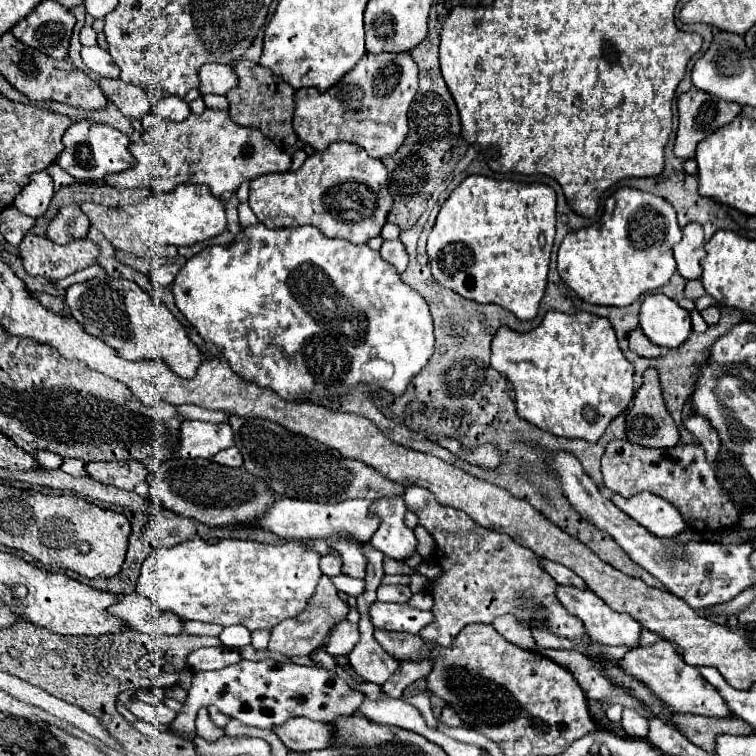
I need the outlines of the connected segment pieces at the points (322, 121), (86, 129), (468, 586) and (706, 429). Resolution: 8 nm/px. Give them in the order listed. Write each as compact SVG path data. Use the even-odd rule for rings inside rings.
M365 53L361 61L355 65L351 73L347 73L333 89L327 89L325 93L319 93L317 89L299 89L295 93L295 117L293 117L293 129L299 135L299 139L317 151L327 149L333 141L347 141L363 147L369 157L383 159L391 153L395 153L401 143L405 141L409 129L407 129L407 111L417 93L417 65L411 59L409 53L381 53L371 55Z
M77 121L63 135L63 145L65 149L55 163L79 183L103 183L107 175L121 173L135 165L135 157L129 153L129 137L109 125Z
M409 487L403 499L407 509L417 513L419 525L423 525L433 535L439 553L445 555L439 557L443 575L437 579L441 581L433 583L431 593L435 599L433 615L437 621L421 631L421 639L427 648L422 649L419 661L401 661L397 673L393 673L393 677L381 685L385 697L401 697L405 687L425 679L433 665L429 657L433 645L449 647L465 625L491 623L497 615L513 613L521 621L549 621L553 633L563 635L573 643L589 643L581 621L577 621L577 617L573 617L553 595L553 587L557 583L543 573L539 567L539 557L533 555L527 547L519 545L505 533L477 525L465 511L441 505L425 487Z
M697 413L685 419L685 427L693 433L697 443L705 449L707 461L713 463L717 457L717 451L719 451L719 443L721 443L717 429L709 423L709 419L705 419L703 415L697 415Z

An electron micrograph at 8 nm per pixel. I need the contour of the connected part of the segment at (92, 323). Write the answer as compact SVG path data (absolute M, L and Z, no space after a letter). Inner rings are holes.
M99 277L71 285L65 293L65 303L67 303L67 311L69 315L89 333L99 337L101 341L105 341L109 347L115 349L117 357L123 357L127 361L141 361L141 359L155 359L155 361L163 361L165 365L169 365L171 371L175 371L177 375L181 375L183 379L193 379L199 365L201 365L201 353L197 349L197 345L189 339L187 331L183 329L183 325L173 317L173 313L157 303L149 293L145 293L139 285L135 285L133 281L127 279L105 279L101 281Z

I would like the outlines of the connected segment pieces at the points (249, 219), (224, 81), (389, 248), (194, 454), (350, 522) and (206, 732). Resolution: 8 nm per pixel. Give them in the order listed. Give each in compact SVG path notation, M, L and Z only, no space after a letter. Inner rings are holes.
M247 203L239 205L239 221L241 221L241 227L249 227L249 225L259 223L259 219L255 217L255 213L251 211L251 207Z
M205 63L199 69L199 91L201 95L227 95L227 91L235 85L237 77L229 65L221 63Z
M399 239L383 241L379 253L387 263L391 263L397 269L397 273L405 271L405 267L407 267L407 251L405 251L405 247L403 247L403 243Z
M185 421L181 425L181 445L175 457L211 459L215 453L235 445L233 429L229 423L205 423Z
M277 499L275 505L261 517L261 527L275 533L283 539L317 539L317 537L331 537L337 533L345 533L351 537L357 537L359 541L369 541L377 527L381 525L381 519L371 513L371 501L369 499L353 499L353 501L341 501L341 503L313 503L313 501L299 501L299 499Z
M206 708L201 709L195 720L196 734L208 742L215 742L220 737L225 735L224 730L217 727L215 723L210 720L209 713Z

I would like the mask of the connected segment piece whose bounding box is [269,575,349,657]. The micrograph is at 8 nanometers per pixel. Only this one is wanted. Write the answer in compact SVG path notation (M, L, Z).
M321 577L313 597L309 599L309 605L307 609L295 617L295 619L287 619L283 621L281 625L277 625L273 631L271 631L271 641L269 641L269 651L275 651L275 653L281 653L285 657L293 657L293 655L309 655L313 653L323 641L325 637L329 635L329 629L341 621L345 621L349 613L349 605L345 601L339 599L337 595L337 589L333 587L331 579L329 577Z

